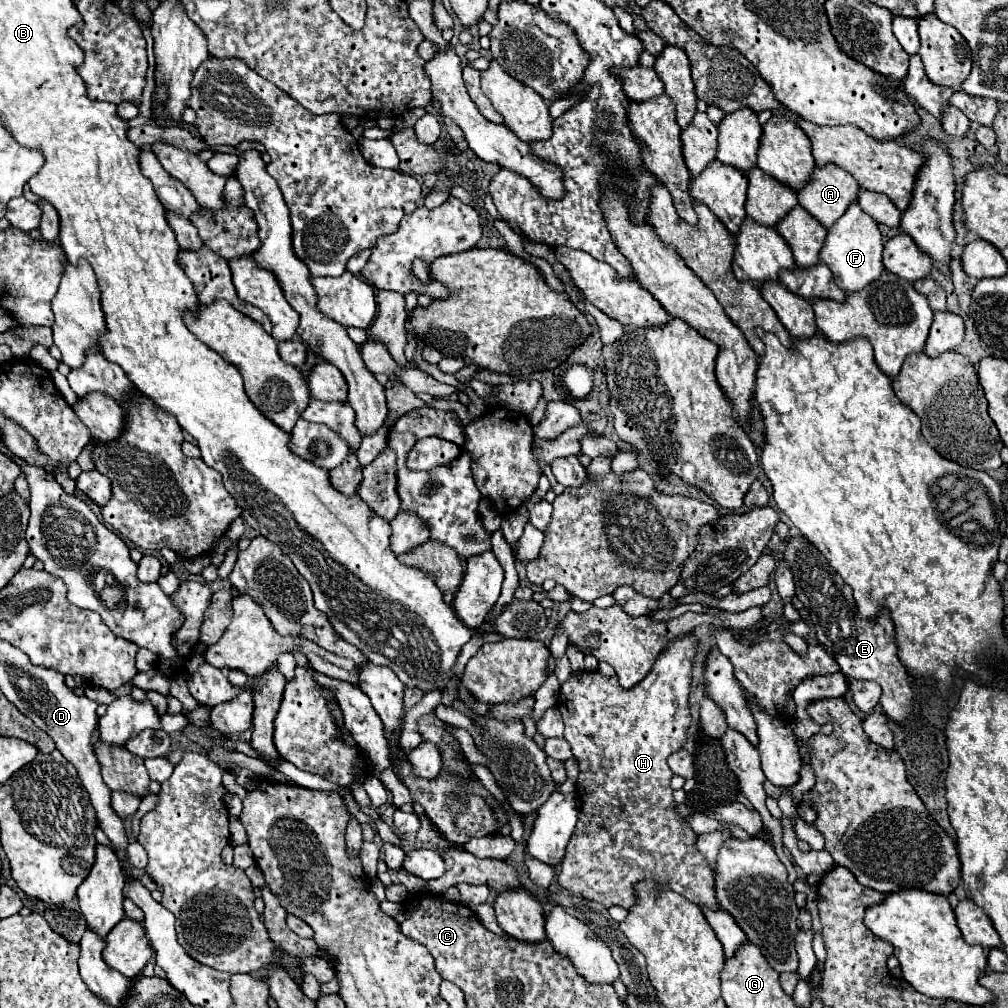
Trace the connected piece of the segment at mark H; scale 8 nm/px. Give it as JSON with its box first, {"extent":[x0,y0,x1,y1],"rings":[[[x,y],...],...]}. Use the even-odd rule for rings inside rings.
{"extent":[559,634,715,908],"rings":[[[691,634],[679,636],[661,652],[649,676],[627,692],[617,684],[615,676],[607,678],[587,670],[573,672],[569,680],[561,684],[559,712],[565,722],[565,740],[569,742],[581,772],[577,778],[579,822],[567,844],[559,884],[569,892],[579,892],[583,898],[603,904],[605,908],[613,904],[631,908],[635,902],[633,884],[645,878],[667,882],[671,890],[695,904],[715,904],[713,872],[693,846],[697,834],[685,826],[681,816],[673,810],[675,800],[669,786],[673,772],[667,766],[667,756],[681,750],[687,742],[687,728],[691,724],[689,684],[695,642],[697,640]]]}

